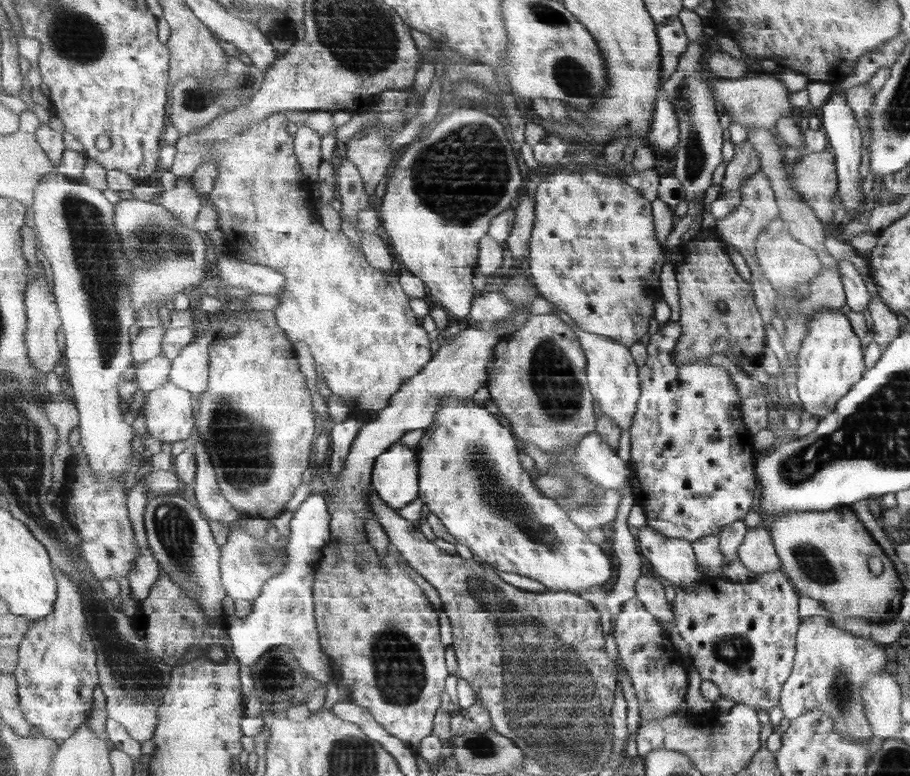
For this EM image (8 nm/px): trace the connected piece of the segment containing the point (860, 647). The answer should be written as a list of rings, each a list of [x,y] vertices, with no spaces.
[[[808,616],[800,619],[795,639],[795,652],[792,669],[782,684],[778,699],[778,706],[787,720],[793,720],[800,714],[817,709],[832,719],[834,729],[839,734],[849,736],[857,743],[868,742],[872,736],[870,726],[864,717],[861,693],[864,680],[872,674],[884,670],[886,656],[880,645],[869,638],[854,636],[849,631],[839,630],[832,625],[830,619],[824,616]]]

